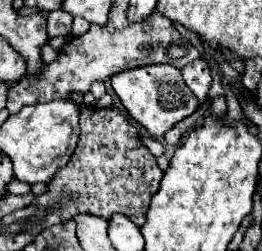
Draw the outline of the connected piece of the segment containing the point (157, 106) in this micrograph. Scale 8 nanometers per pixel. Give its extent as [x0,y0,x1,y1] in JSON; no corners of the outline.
[111,65,199,137]

